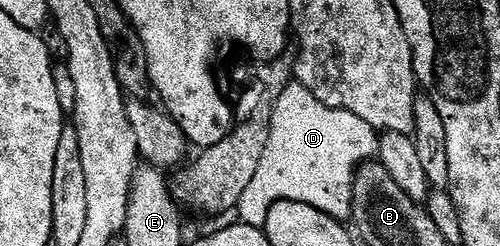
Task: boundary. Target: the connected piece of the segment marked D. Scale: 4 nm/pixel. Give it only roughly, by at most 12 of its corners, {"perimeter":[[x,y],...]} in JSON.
{"perimeter":[[295,80],[238,207],[275,202],[351,219],[352,179],[378,132]]}

